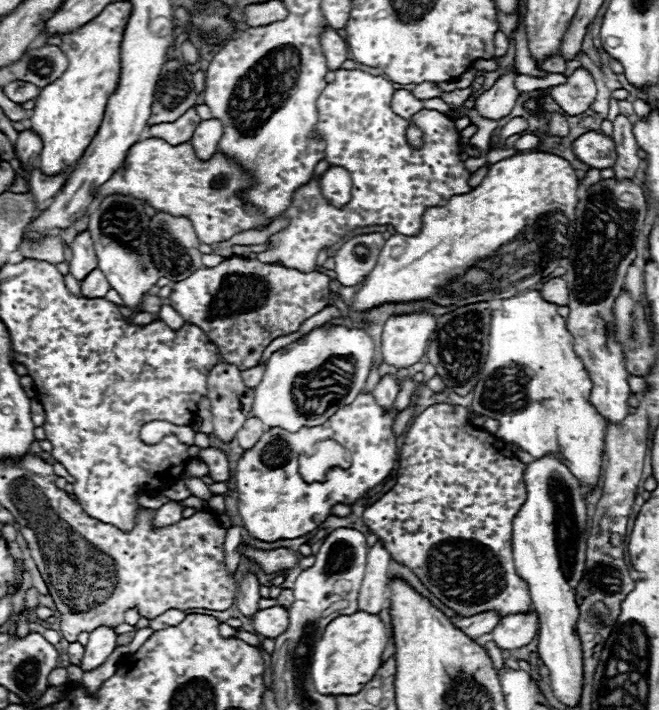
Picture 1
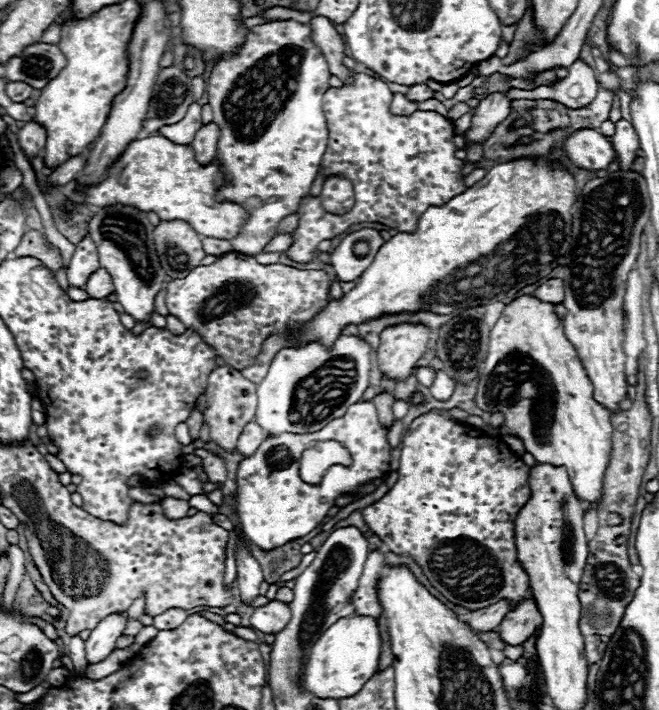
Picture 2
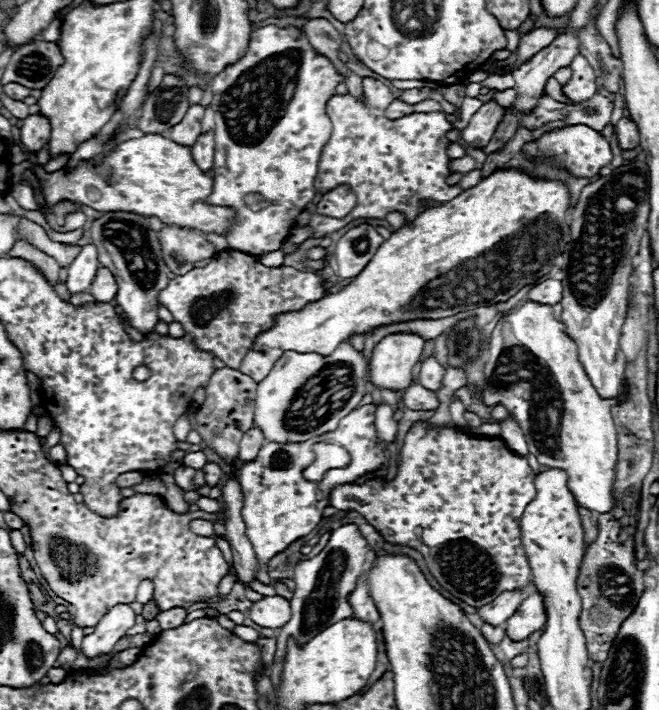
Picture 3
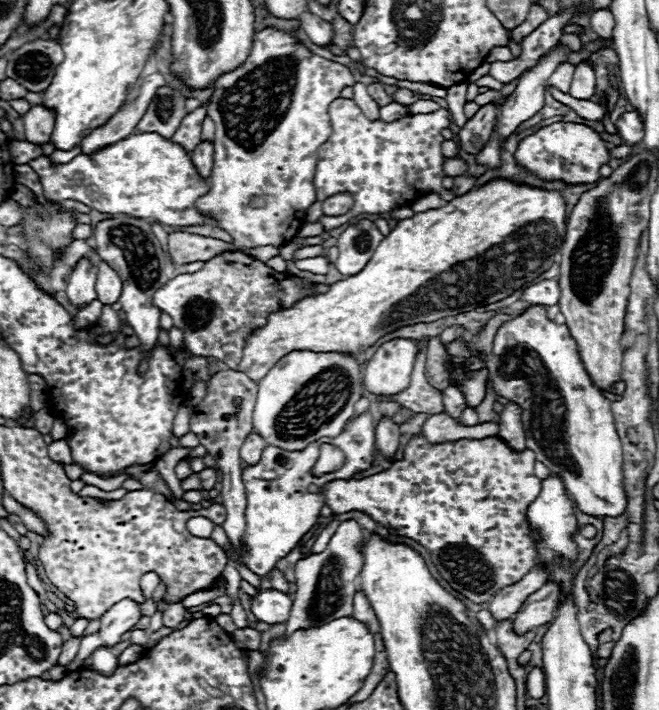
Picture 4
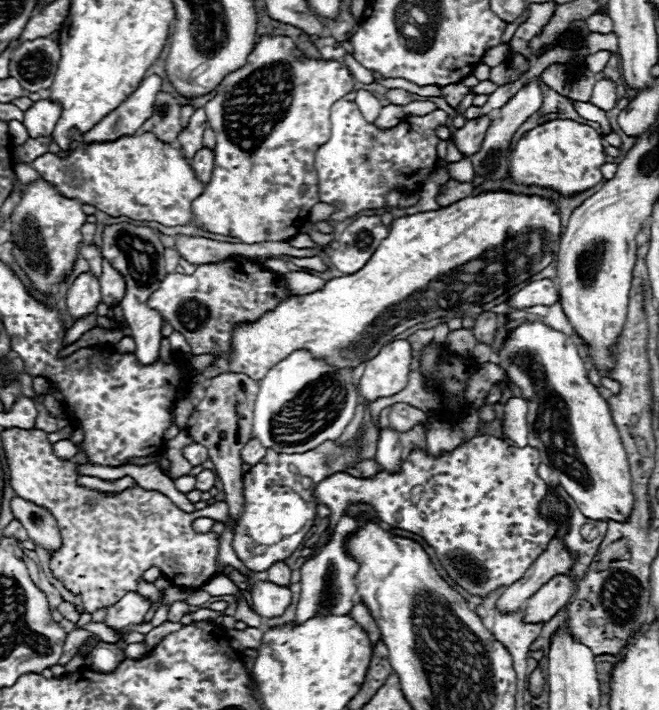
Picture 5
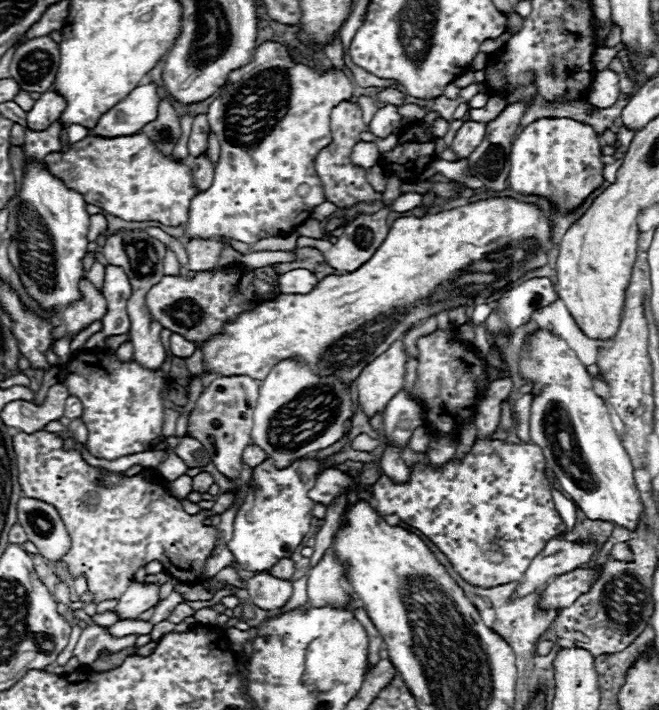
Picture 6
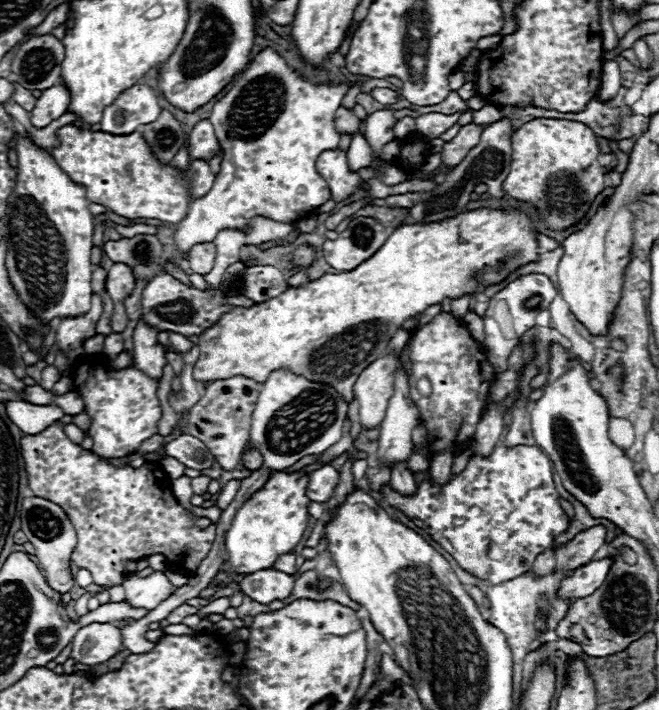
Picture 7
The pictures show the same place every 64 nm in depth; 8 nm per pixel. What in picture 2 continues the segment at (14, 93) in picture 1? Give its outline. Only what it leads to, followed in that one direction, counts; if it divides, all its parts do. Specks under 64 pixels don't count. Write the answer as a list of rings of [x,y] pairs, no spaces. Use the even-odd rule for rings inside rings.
[[[8,82],[6,84],[6,94],[14,102],[24,102],[24,100],[28,100],[34,94],[34,88],[24,84],[24,82]]]

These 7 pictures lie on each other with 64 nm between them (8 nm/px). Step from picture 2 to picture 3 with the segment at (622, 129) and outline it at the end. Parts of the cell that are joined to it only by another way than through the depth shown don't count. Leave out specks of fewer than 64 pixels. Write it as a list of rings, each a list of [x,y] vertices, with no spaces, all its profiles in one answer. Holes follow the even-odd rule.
[[[622,118],[616,124],[616,138],[620,150],[634,150],[640,146],[640,134],[636,124],[630,118]]]

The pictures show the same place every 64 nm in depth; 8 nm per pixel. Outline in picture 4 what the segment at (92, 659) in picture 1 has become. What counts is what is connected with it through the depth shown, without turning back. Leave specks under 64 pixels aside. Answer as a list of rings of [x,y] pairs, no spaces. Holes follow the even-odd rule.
[[[120,600],[116,606],[112,606],[102,618],[100,618],[100,628],[96,634],[84,636],[80,642],[80,652],[76,660],[72,662],[74,666],[80,666],[88,656],[92,656],[94,650],[106,646],[114,646],[120,642],[122,634],[132,630],[132,626],[140,620],[142,612],[136,602],[132,600]]]

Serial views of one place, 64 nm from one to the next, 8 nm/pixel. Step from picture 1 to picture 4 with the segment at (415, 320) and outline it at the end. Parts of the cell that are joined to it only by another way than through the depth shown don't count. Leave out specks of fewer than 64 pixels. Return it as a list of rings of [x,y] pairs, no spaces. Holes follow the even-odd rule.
[[[394,338],[390,342],[384,342],[374,356],[368,360],[364,368],[364,386],[372,394],[398,394],[410,384],[410,372],[416,362],[416,356],[420,352],[420,346],[416,340],[410,338]]]

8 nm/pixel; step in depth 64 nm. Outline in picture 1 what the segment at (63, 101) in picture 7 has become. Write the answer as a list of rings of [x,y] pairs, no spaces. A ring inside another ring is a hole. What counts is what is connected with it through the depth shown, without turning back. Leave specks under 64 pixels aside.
[[[24,130],[18,134],[18,142],[16,142],[14,150],[16,150],[16,158],[20,160],[22,170],[32,172],[40,162],[42,140],[32,130]]]

